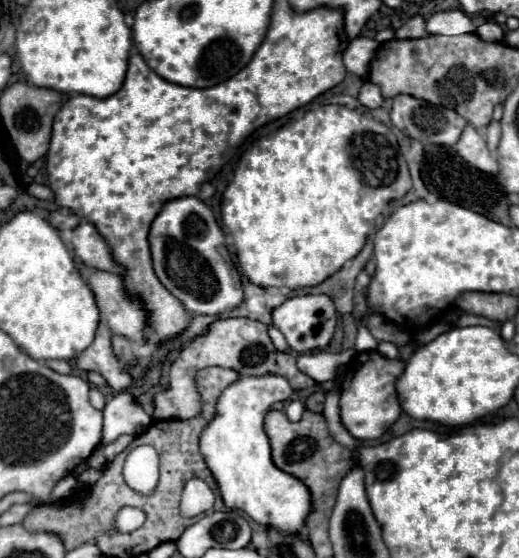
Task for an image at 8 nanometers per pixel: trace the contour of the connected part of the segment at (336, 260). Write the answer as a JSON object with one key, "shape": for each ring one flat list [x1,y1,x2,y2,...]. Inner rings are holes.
{"shape":[[324,105,318,109,311,109,305,114,294,120,292,125,278,129,272,135,262,137,260,141,256,141,238,161,238,167,234,171,234,179,232,183,226,187,224,195,222,195,222,221,226,225,226,229,230,231,234,245,236,245,236,257,242,269,242,275,246,275,254,285,258,287,288,287,288,289,298,289,298,287,312,287,322,283,324,279,328,279,332,273,336,273,348,259,352,259,366,243,366,235,374,223,374,219,382,213,382,207,394,199,402,199,412,187,412,179,410,173,406,171,406,159,402,157,398,143,396,143,396,135,380,121,368,119,366,115,360,115,356,111,350,111,342,105],[370,173,374,177,378,177,382,181,382,185,374,187,372,181,368,181]]}

